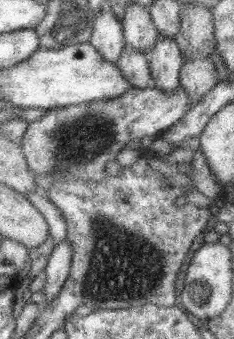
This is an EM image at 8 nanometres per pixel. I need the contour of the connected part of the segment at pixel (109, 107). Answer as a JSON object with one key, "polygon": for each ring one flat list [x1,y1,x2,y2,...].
{"polygon":[[183,86,165,92,157,87,143,89,129,87,125,93,113,99,101,101,87,101,83,104,68,105,62,108,51,108,39,120,29,123,21,137,21,149,29,170,35,175,35,189,42,195,47,195,47,190,55,180,81,180,87,182,101,182,105,178,105,166,109,160,117,157,117,153,123,150,129,140,141,141,145,135,159,137,173,123,191,109,196,103,189,98]]}

